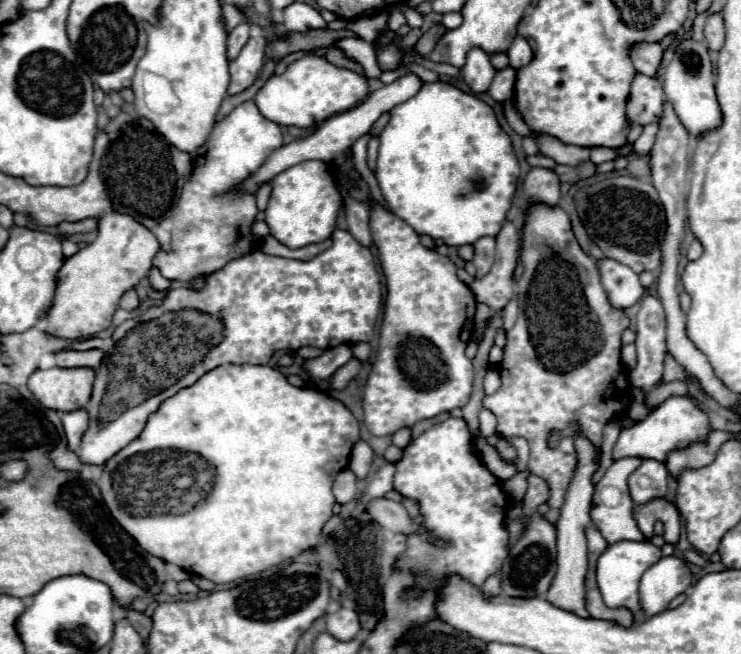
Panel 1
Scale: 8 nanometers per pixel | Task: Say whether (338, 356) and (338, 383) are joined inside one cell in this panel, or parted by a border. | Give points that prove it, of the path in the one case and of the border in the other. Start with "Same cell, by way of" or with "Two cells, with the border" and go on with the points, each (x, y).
Two cells, with the border (331, 378), (335, 374), (335, 371), (337, 371), (337, 369), (340, 369), (341, 367), (343, 367), (343, 365), (346, 365), (352, 358), (354, 358)

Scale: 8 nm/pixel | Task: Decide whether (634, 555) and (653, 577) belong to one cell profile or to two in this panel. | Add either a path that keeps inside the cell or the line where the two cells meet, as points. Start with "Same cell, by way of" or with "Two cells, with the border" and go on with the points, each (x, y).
Two cells, with the border (644, 616), (641, 613), (638, 594), (641, 577), (651, 565), (655, 565), (659, 559), (664, 557)

